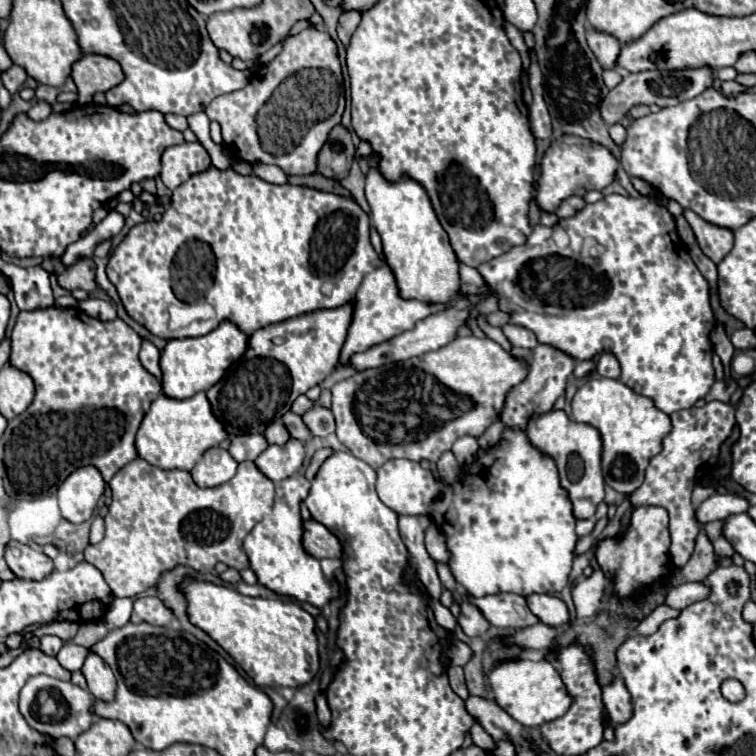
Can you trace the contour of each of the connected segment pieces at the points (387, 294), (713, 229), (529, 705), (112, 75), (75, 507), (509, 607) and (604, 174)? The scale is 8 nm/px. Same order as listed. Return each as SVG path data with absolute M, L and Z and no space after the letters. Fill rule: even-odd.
M386 264L380 266L378 270L370 272L362 280L362 288L358 288L352 304L354 304L354 314L352 314L352 322L350 322L350 328L348 328L346 342L340 350L338 368L350 366L352 354L364 352L364 350L368 350L368 348L372 348L380 342L386 342L386 340L398 336L400 332L410 330L418 320L426 318L428 314L434 314L434 312L444 308L444 306L438 306L438 304L424 304L424 302L418 302L418 300L402 300L398 296L394 274Z
M684 210L684 218L688 220L690 228L694 230L700 250L702 250L714 264L718 264L718 262L732 250L732 246L734 246L732 230L714 226L714 224L710 224L710 222L702 220L702 218L700 218L696 212L692 212L692 210Z
M512 660L494 664L488 672L488 682L496 694L496 702L524 728L540 728L544 722L564 716L572 706L572 696L556 670L536 670L534 664L518 664Z
M84 54L72 66L72 78L78 86L80 104L88 104L94 92L106 92L124 80L124 72L114 58Z
M82 466L74 470L58 488L62 516L72 524L90 520L98 498L104 494L104 488L106 482L96 466Z
M466 594L466 598L484 614L484 618L492 626L500 630L518 630L524 626L538 624L538 618L530 612L526 598L520 594L496 594L484 598L472 598L470 594Z
M562 136L554 140L540 162L540 178L536 186L538 208L542 212L556 212L560 202L570 198L572 194L584 196L590 190L604 190L614 180L616 168L618 168L616 158L600 144L592 144L590 140L578 136Z

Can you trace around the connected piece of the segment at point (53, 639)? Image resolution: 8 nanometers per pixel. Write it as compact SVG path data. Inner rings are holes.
M42 636L40 638L40 650L46 654L58 654L58 650L64 646L64 640L60 640L58 636Z

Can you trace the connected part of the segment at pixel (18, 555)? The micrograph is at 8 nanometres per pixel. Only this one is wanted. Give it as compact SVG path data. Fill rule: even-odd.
M10 540L6 546L6 562L10 570L24 580L42 580L54 570L52 560L28 544L20 544L16 540Z

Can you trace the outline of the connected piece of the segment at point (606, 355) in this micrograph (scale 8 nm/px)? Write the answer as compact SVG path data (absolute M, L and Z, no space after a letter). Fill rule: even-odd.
M602 352L598 360L598 374L606 378L620 378L620 364L612 352Z

